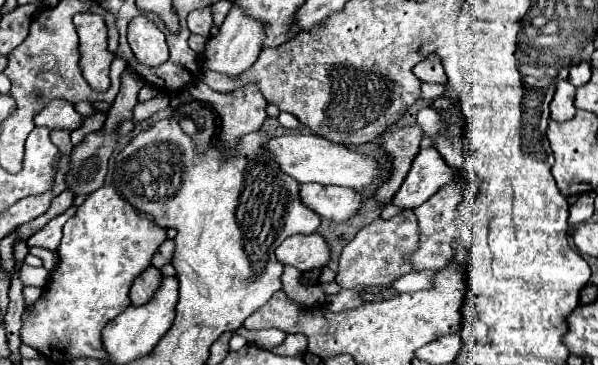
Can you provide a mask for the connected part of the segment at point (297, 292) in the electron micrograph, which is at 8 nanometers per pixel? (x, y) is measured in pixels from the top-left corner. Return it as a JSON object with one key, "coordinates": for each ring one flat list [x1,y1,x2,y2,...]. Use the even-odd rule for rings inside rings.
{"coordinates":[[285,266,283,270,283,288,281,288,291,300,305,304,305,306,317,306,325,302,325,292,319,284,315,286,305,286,301,282,301,272,293,266]]}

